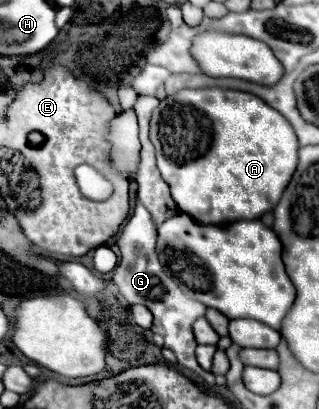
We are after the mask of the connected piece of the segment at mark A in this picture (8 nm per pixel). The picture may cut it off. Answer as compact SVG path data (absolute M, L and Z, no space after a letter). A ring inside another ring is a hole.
M220 87L184 89L160 101L150 121L158 169L170 185L178 209L202 225L228 225L240 219L260 219L272 211L298 165L298 139L292 125L252 93Z

